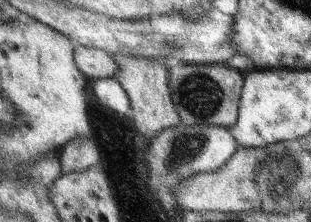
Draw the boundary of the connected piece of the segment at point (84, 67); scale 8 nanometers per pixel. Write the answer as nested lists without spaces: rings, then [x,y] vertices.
[[[74,45],[73,57],[80,72],[93,83],[98,79],[114,77],[117,71],[115,60],[104,50]]]

